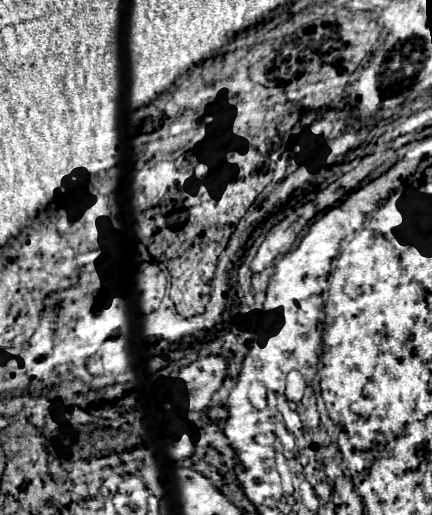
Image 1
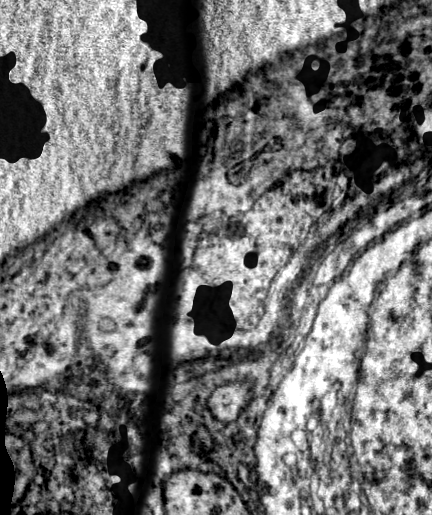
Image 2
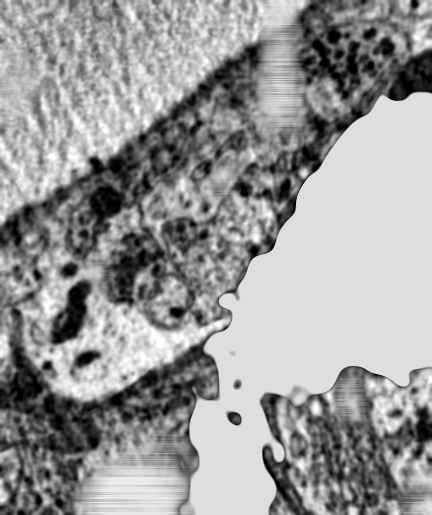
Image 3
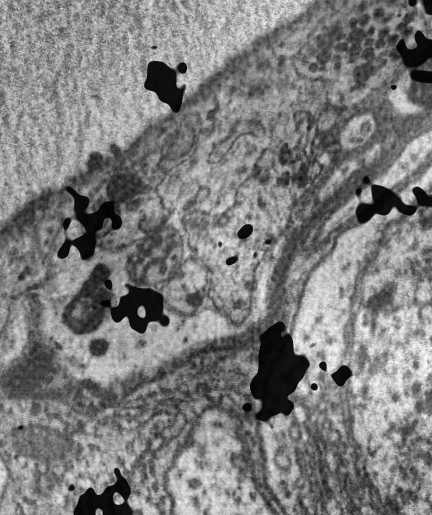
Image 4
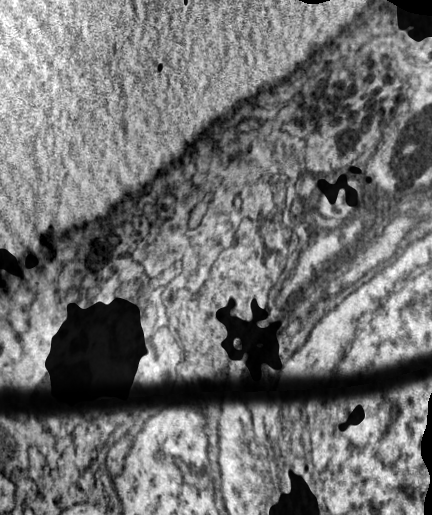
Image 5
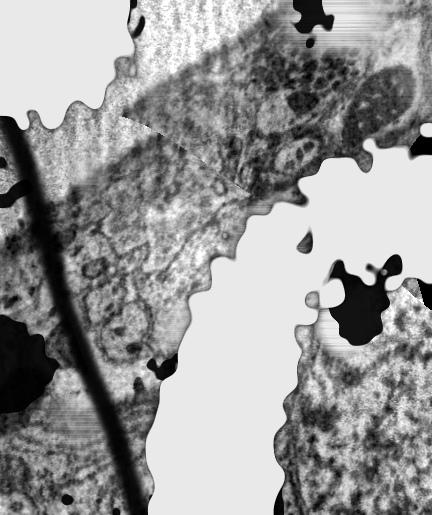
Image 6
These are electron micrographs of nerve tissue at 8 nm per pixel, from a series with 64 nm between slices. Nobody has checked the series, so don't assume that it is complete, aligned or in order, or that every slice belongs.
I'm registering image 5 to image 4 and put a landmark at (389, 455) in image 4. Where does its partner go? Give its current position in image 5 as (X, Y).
(347, 483)

